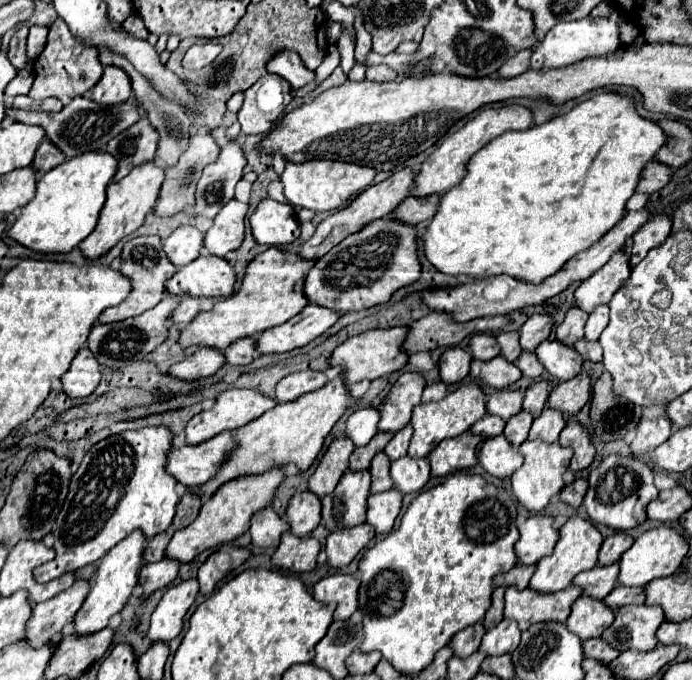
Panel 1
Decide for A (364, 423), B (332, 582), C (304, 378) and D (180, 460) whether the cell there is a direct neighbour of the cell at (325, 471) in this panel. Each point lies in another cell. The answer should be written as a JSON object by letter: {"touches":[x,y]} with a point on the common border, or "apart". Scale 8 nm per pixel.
{"A":{"touches":[351,439]},"B":"apart","C":"apart","D":"apart"}

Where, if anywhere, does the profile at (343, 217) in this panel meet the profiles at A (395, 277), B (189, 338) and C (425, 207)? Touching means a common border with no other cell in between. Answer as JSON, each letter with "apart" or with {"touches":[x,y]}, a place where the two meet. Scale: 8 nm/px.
{"A":{"touches":[351,234]},"B":{"touches":[304,258]},"C":{"touches":[397,204]}}

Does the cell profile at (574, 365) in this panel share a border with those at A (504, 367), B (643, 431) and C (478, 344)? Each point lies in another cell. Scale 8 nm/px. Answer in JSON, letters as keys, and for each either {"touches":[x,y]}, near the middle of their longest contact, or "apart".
{"A":"apart","B":"apart","C":"apart"}

